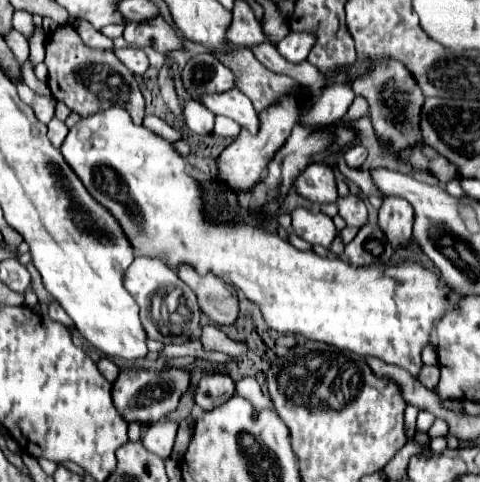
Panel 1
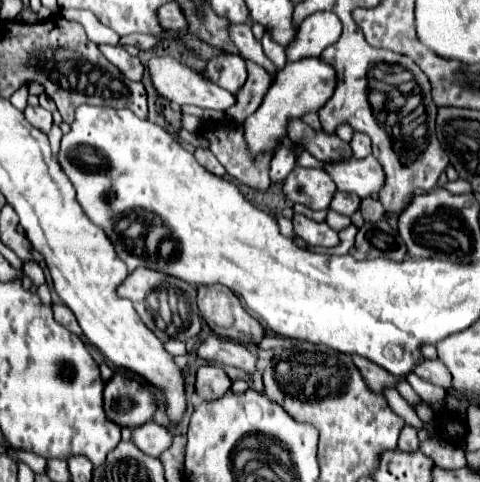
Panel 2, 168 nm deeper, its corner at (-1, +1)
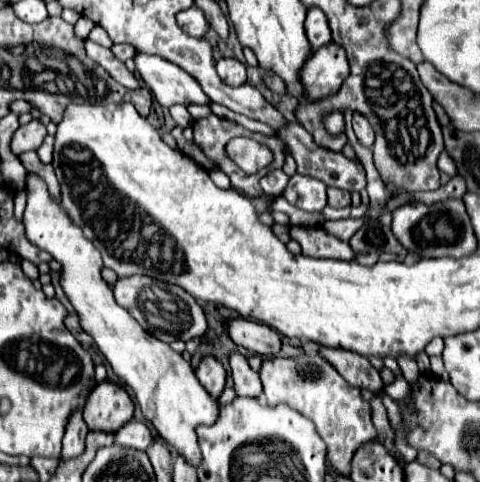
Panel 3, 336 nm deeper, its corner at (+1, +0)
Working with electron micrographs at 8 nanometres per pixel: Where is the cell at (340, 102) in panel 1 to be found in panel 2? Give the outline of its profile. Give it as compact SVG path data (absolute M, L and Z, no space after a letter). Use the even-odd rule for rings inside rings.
M278 148L276 150L276 156L272 158L272 166L270 166L270 180L274 182L274 184L278 184L278 182L284 182L286 180L286 176L292 172L292 168L296 166L296 158L294 158L294 154L290 152L290 150L286 150L286 148Z

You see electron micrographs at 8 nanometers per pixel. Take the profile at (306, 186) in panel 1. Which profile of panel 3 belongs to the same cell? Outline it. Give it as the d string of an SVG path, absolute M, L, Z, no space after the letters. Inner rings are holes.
M292 175L282 197L302 211L322 211L326 207L326 185L320 179Z

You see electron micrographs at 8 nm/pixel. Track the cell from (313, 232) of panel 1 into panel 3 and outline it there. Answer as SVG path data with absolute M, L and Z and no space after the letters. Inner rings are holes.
M290 225L290 237L296 239L302 247L302 255L308 257L324 257L324 259L344 259L350 261L354 257L350 245L328 235L322 227L300 227Z

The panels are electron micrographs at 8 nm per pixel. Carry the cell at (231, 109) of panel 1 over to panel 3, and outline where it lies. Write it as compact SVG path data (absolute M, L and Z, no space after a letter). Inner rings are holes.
M136 53L134 63L136 71L142 75L144 83L148 85L148 89L162 107L172 107L176 103L212 105L212 99L204 95L202 87L198 87L198 81L186 71L182 71L178 65L158 55L146 53Z

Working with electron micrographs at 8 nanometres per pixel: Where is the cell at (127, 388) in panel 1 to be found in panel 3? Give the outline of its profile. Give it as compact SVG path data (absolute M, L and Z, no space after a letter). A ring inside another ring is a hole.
M104 381L90 391L84 407L84 421L92 431L118 431L132 417L134 403L118 383Z

